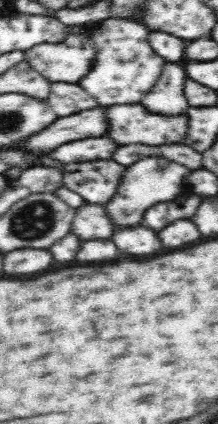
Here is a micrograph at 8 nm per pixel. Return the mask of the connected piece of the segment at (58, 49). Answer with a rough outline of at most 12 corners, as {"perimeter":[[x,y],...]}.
{"perimeter":[[88,35],[42,43],[26,61],[48,81],[78,83],[94,63]]}

